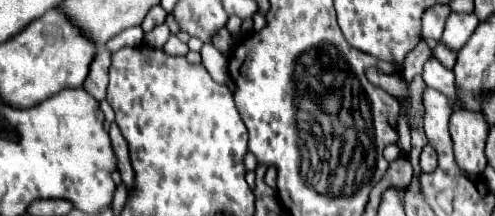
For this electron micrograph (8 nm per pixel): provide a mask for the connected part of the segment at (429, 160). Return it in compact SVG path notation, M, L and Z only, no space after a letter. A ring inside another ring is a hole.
M426 145L426 147L422 149L422 155L420 155L420 167L422 167L424 173L436 169L436 151L434 151L430 145Z

